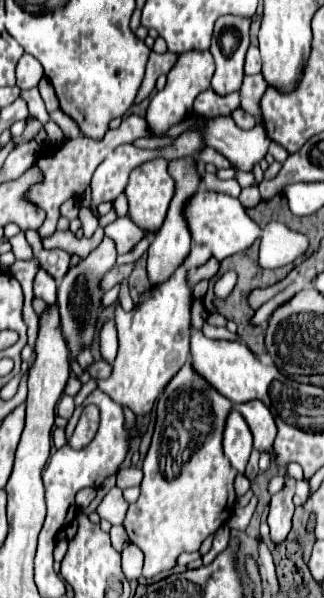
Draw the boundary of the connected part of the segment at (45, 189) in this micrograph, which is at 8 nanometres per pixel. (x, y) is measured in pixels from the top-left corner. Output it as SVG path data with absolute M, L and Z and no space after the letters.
M128 115L128 117L122 119L122 125L118 129L110 129L106 133L106 137L102 137L100 141L96 141L92 137L78 135L76 139L64 141L64 145L50 145L50 147L46 147L46 151L36 159L36 167L42 171L44 181L32 185L28 189L28 193L24 195L26 201L30 201L36 207L40 207L40 209L46 211L46 221L44 221L44 225L38 231L40 237L48 237L48 235L52 235L56 231L56 223L58 223L58 217L60 217L60 205L64 201L72 199L72 197L76 199L76 197L84 195L84 191L90 185L92 173L104 161L104 157L108 153L112 153L112 149L116 149L118 145L124 145L124 143L134 143L136 139L150 137L150 135L152 133L150 133L150 127L148 127L148 123L146 123L144 117Z

